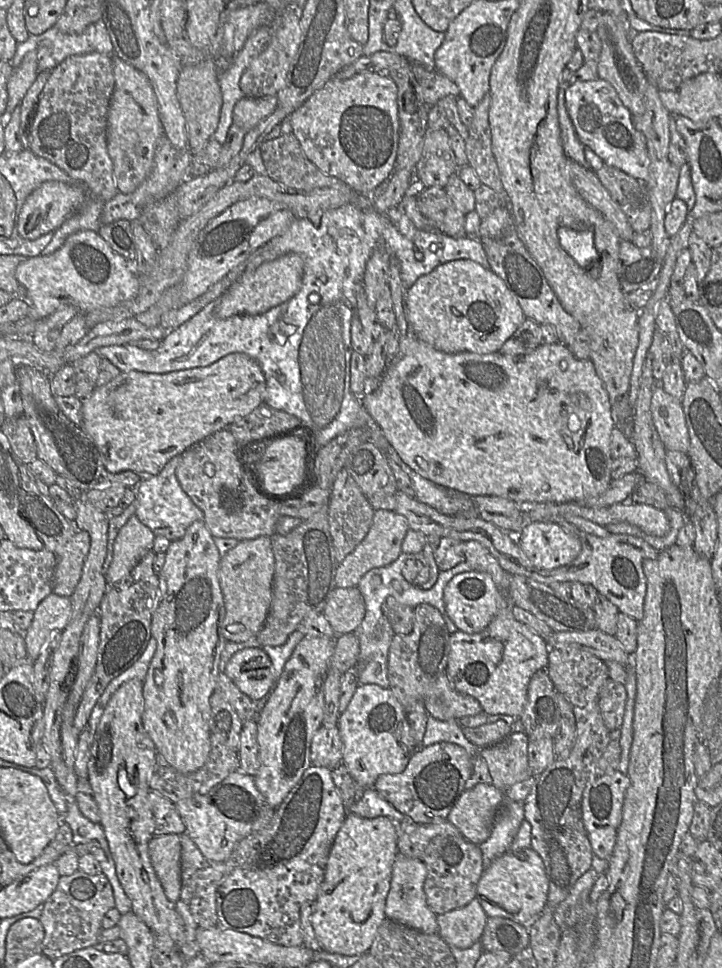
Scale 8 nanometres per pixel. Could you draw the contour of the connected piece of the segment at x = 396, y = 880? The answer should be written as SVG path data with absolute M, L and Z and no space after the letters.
M397 854L392 869L390 889L385 902L385 919L390 919L427 934L438 933L437 915L429 908L424 892L427 869L422 860Z

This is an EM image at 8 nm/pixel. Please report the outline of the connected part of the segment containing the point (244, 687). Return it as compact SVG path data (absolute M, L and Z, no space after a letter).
M262 647L236 652L226 663L224 673L252 700L268 697L277 681L272 662Z

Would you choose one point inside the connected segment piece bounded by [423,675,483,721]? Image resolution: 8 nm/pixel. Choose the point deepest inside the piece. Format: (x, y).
(442, 702)

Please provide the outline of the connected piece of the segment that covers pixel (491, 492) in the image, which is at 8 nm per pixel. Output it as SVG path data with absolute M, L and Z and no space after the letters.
M417 339L410 345L409 352L389 364L379 379L377 388L362 396L362 403L400 459L418 475L445 488L473 496L502 497L518 504L561 504L598 497L607 490L613 480L611 435L616 424L608 391L597 375L592 361L577 359L570 346L560 342L539 345L529 354L513 357L503 355L499 351L490 354L468 351L450 354Z

